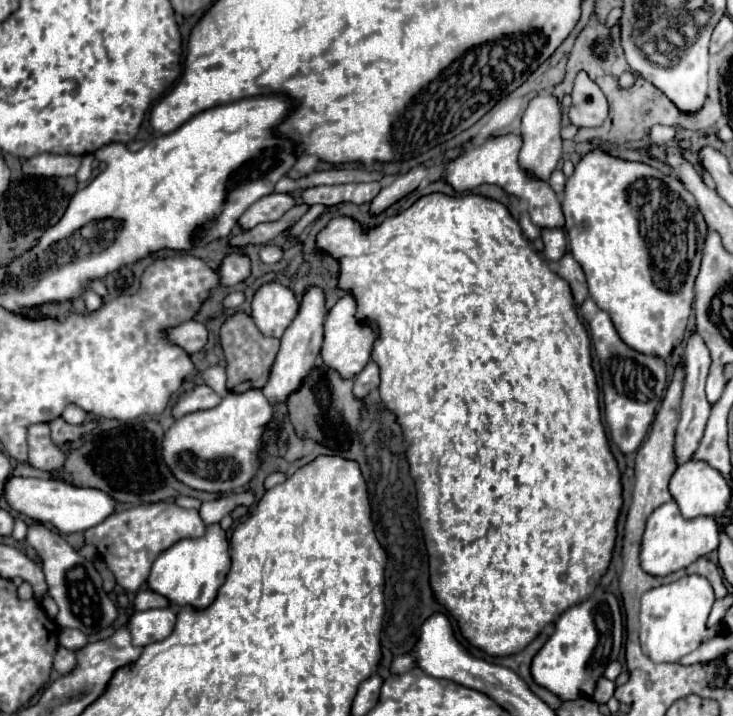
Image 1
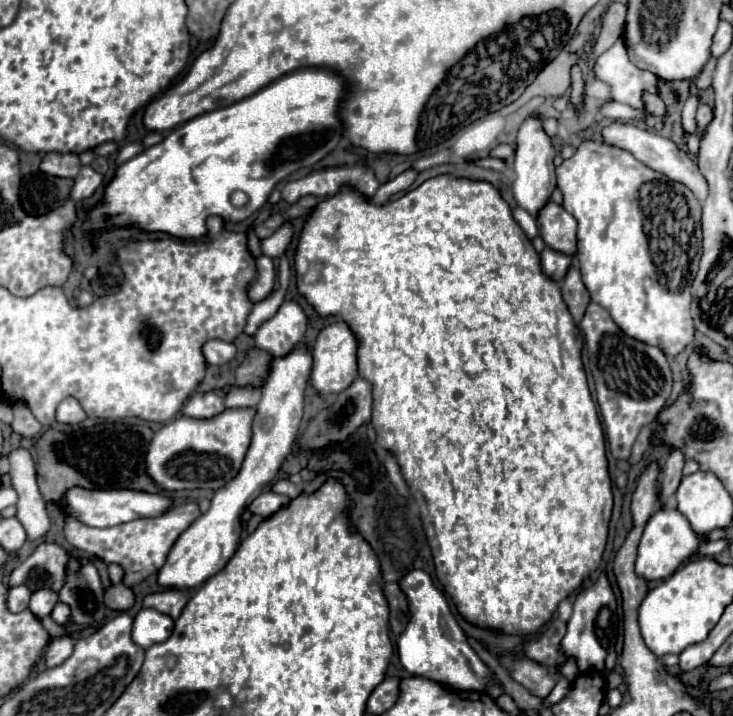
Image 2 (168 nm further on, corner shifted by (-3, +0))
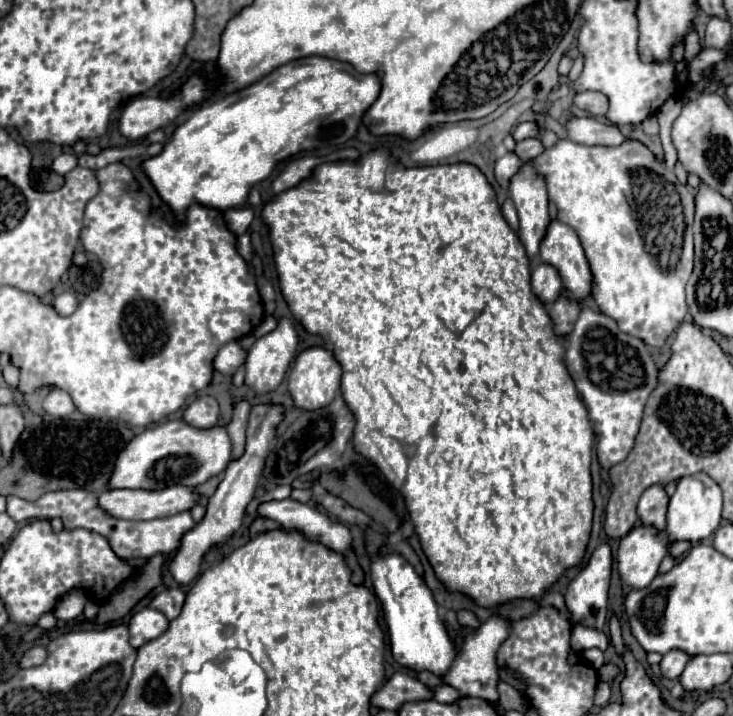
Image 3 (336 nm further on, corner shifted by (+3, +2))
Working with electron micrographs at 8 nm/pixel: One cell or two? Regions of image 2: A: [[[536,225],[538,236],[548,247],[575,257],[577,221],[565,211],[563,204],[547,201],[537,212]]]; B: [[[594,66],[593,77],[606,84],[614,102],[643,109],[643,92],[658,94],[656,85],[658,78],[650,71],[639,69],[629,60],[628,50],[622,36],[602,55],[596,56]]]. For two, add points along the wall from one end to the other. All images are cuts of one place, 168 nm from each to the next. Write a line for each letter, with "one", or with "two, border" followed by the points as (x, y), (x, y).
A: one
B: one

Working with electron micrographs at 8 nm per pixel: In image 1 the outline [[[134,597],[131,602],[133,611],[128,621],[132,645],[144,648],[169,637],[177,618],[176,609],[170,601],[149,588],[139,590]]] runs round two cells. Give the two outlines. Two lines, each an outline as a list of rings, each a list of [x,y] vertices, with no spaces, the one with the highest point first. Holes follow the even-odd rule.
[[[152,589],[139,590],[134,593],[134,599],[131,602],[133,611],[147,611],[148,609],[170,607],[171,603],[166,597],[152,591]]]
[[[173,606],[132,611],[128,621],[132,645],[144,648],[150,643],[163,641],[174,630],[176,618],[177,612]]]

